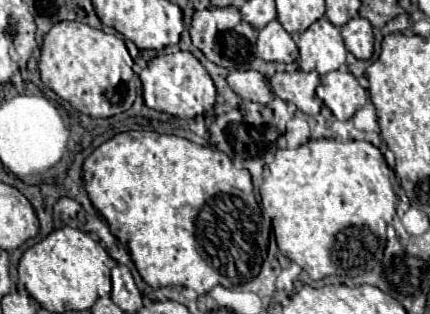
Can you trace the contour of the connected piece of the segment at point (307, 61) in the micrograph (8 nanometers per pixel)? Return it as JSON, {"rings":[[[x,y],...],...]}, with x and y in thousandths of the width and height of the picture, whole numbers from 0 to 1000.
{"rings":[[[747,54],[714,99],[705,99],[691,150],[695,207],[705,226],[737,226],[742,239],[756,239],[802,207],[807,156],[793,99],[765,73],[760,54]]]}

